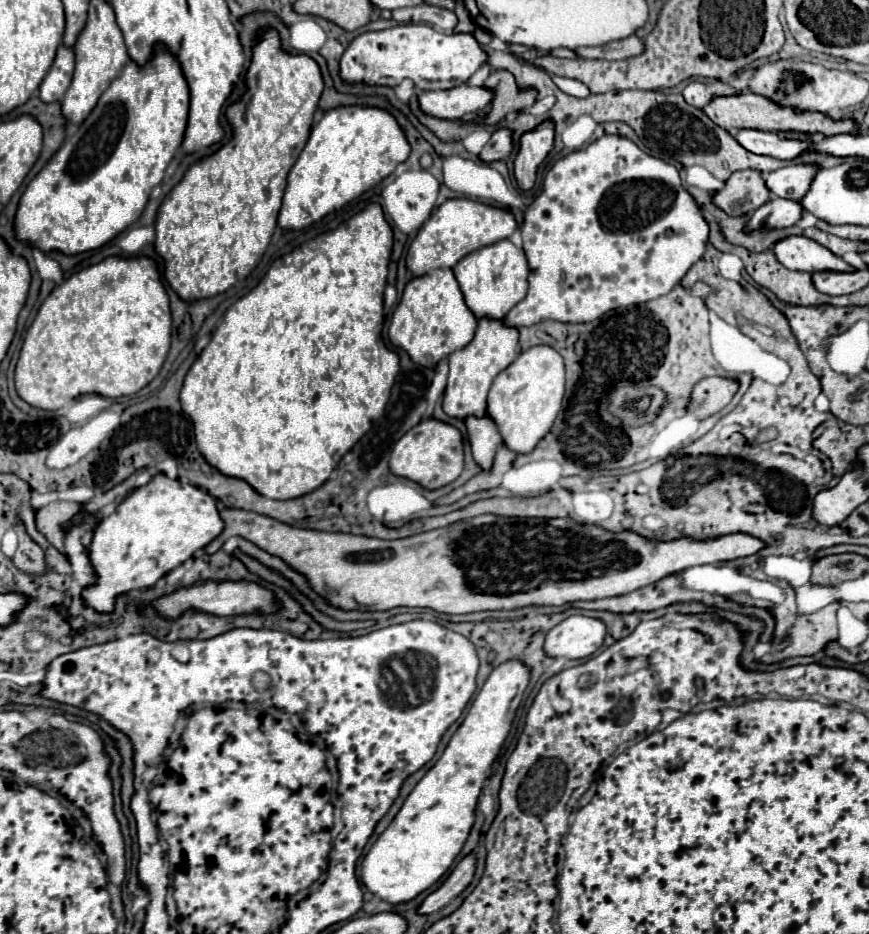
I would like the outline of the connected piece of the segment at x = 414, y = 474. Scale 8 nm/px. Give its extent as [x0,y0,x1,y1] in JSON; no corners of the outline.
[389,418,463,490]

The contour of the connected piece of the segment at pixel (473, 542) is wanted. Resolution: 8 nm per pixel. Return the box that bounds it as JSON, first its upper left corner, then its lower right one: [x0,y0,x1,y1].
[205,508,767,614]

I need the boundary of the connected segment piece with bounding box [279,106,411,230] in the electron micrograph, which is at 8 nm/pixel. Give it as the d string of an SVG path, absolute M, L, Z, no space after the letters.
M337 106L335 110L327 110L323 118L311 130L311 136L299 154L295 166L287 178L287 190L283 196L283 206L279 210L279 226L289 230L301 230L309 224L317 222L325 214L339 210L349 200L357 198L371 186L379 184L385 176L389 176L399 162L405 162L411 152L411 146L397 124L395 116L391 116L383 108L365 108L365 106Z

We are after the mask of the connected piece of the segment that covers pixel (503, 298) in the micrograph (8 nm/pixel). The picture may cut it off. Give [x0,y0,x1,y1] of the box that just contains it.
[453,240,527,318]

